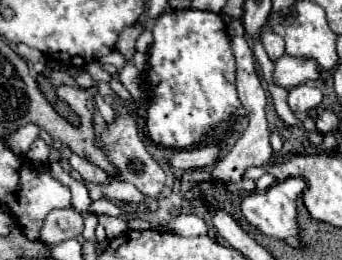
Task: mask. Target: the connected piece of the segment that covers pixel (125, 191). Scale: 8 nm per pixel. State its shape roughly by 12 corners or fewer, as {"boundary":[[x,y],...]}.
{"boundary":[[87,183],[89,195],[121,203],[145,203],[145,195],[131,183],[99,187]]}

